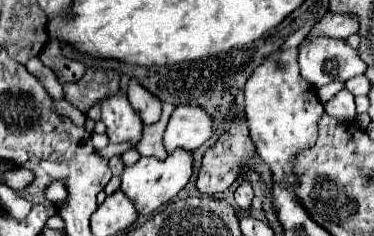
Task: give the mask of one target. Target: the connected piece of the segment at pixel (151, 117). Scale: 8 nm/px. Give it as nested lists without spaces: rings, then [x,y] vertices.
[[[137,78],[129,80],[129,102],[135,108],[135,112],[143,118],[143,124],[153,124],[159,120],[161,100],[147,88],[141,88]]]

